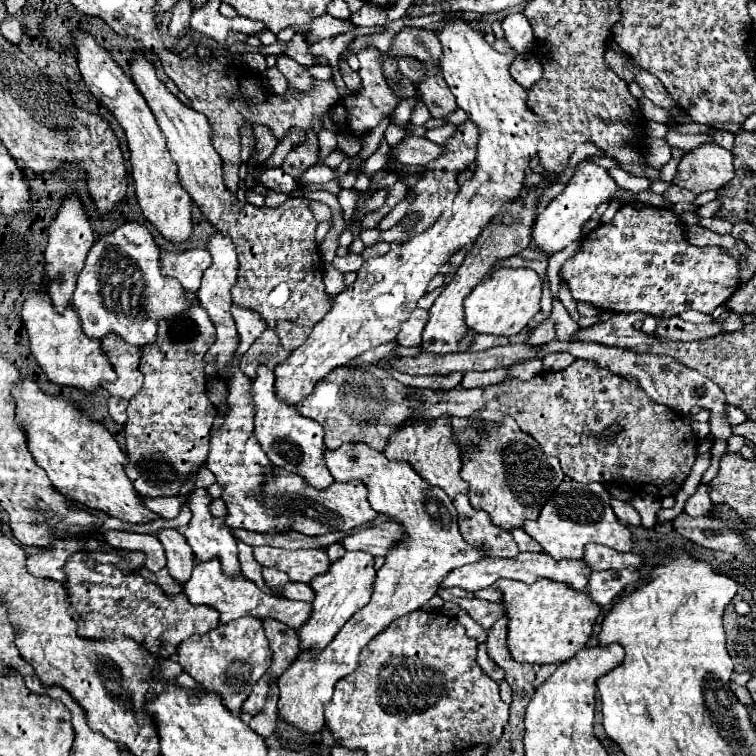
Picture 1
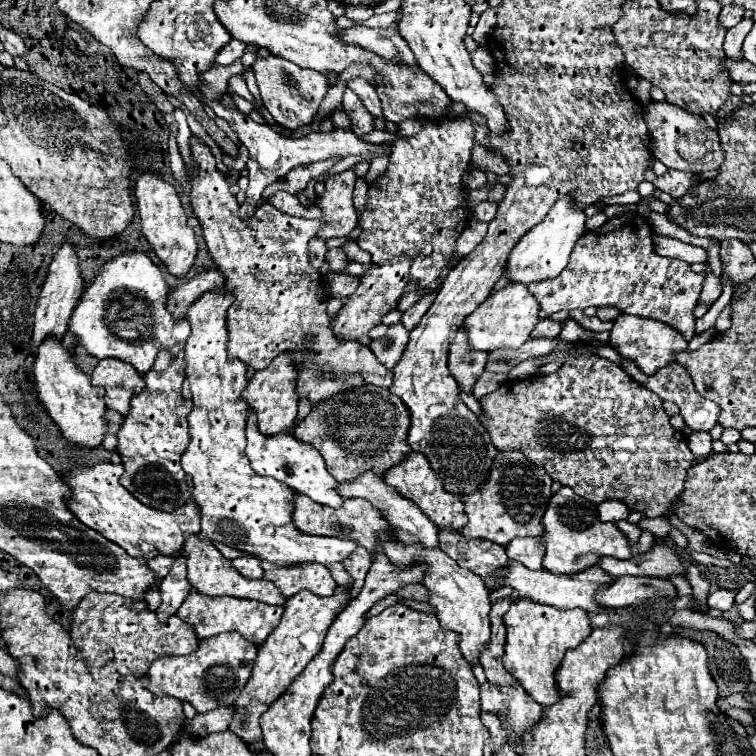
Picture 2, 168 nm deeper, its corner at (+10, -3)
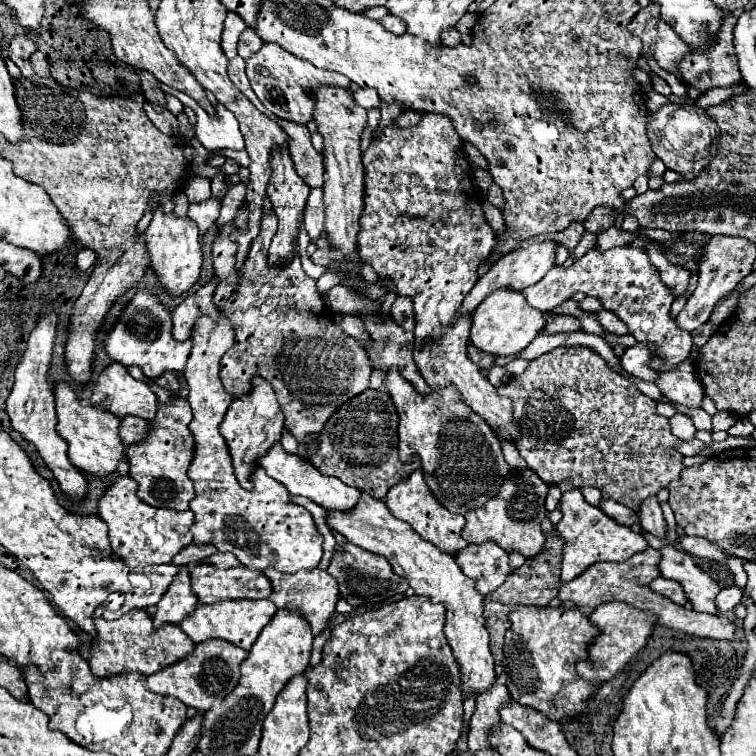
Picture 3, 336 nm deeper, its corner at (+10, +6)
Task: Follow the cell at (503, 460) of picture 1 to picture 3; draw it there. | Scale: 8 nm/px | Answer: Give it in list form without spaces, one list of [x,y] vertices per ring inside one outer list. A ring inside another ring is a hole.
[[[510,468],[510,476],[500,486],[500,492],[488,500],[482,508],[470,510],[466,514],[466,526],[462,530],[462,538],[470,544],[482,544],[482,542],[496,542],[506,552],[520,550],[526,558],[536,556],[542,550],[542,544],[546,542],[542,534],[542,520],[546,516],[546,496],[548,496],[548,484],[538,478],[538,474],[532,468]]]

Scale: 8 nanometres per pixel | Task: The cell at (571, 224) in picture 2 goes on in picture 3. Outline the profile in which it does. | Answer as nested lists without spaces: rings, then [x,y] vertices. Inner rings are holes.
[[[544,240],[544,242],[534,242],[526,248],[520,248],[520,250],[514,250],[514,252],[508,252],[506,256],[502,256],[496,264],[492,264],[492,268],[476,282],[476,286],[470,290],[470,294],[466,296],[464,304],[462,304],[462,310],[456,314],[466,314],[466,312],[472,312],[488,294],[492,294],[494,290],[498,288],[514,288],[514,290],[524,290],[526,286],[532,286],[536,282],[540,282],[546,272],[554,266],[556,262],[556,248],[560,244],[554,242],[554,240]]]

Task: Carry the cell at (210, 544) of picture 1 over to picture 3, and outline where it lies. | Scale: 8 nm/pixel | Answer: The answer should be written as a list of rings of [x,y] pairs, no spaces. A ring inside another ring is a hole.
[[[208,562],[196,564],[190,570],[192,590],[200,602],[218,602],[218,600],[260,600],[272,594],[272,582],[262,574],[250,568],[216,568]]]

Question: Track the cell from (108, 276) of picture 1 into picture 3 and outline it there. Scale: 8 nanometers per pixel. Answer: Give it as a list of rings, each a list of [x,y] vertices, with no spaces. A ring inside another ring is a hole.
[[[142,288],[132,296],[132,300],[124,306],[122,314],[114,322],[112,330],[104,334],[102,344],[106,348],[106,354],[114,362],[122,362],[126,366],[138,366],[150,378],[162,376],[170,370],[182,372],[190,356],[190,350],[192,350],[192,340],[178,342],[172,336],[170,312],[158,300],[158,296],[148,288]]]

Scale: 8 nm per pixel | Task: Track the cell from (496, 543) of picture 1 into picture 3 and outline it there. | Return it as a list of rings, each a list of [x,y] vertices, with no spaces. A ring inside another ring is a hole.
[[[494,542],[468,544],[466,548],[458,550],[454,558],[462,566],[466,576],[478,580],[476,586],[484,596],[494,592],[510,574],[508,552]]]

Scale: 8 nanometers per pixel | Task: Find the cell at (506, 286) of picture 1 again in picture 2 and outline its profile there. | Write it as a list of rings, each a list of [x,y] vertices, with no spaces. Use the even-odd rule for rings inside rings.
[[[510,283],[504,289],[490,295],[474,313],[470,313],[464,319],[470,345],[486,353],[496,351],[496,349],[518,349],[530,339],[530,333],[538,323],[538,311],[540,307],[536,299],[528,293],[526,285]]]

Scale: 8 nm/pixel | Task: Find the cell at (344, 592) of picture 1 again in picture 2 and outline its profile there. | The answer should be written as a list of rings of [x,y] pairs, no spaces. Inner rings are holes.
[[[338,587],[332,597],[318,597],[314,593],[302,591],[286,601],[284,615],[280,625],[270,633],[270,639],[258,647],[258,655],[252,667],[252,675],[242,689],[240,697],[234,703],[234,709],[238,715],[234,715],[234,723],[230,723],[230,731],[242,739],[242,743],[250,745],[260,741],[260,715],[290,687],[296,675],[312,661],[312,657],[322,649],[322,643],[326,639],[330,623],[336,619],[338,611],[344,609],[344,605],[350,601],[350,591]]]

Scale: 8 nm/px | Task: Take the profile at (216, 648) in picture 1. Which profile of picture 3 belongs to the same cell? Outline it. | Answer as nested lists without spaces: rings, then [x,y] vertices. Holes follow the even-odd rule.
[[[210,638],[206,642],[200,642],[192,654],[182,658],[180,662],[174,662],[154,674],[148,676],[148,688],[154,694],[162,696],[174,696],[182,700],[186,706],[192,706],[200,712],[210,710],[210,706],[216,700],[226,698],[230,694],[238,680],[240,680],[240,664],[248,656],[248,652],[232,642],[224,642],[220,638]]]

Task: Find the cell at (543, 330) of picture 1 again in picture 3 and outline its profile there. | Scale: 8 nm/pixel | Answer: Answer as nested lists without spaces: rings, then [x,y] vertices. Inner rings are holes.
[[[552,316],[552,320],[544,326],[544,334],[556,334],[556,332],[574,332],[580,330],[580,322],[572,316]]]

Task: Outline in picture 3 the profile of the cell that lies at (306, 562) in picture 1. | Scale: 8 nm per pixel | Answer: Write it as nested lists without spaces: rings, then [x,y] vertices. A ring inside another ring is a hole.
[[[268,568],[264,570],[264,574],[270,578],[272,582],[272,594],[270,594],[270,600],[278,606],[278,608],[296,608],[302,612],[302,616],[308,620],[314,636],[318,636],[324,626],[328,624],[334,608],[336,608],[336,602],[338,602],[338,584],[336,580],[322,568],[312,568],[312,570],[302,570],[302,572],[296,572],[296,574],[286,574],[286,572],[278,572],[274,568]]]

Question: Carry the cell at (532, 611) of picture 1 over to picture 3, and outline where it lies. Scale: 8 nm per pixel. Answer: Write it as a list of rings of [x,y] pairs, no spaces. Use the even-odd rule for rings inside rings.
[[[518,606],[510,612],[510,630],[520,638],[504,640],[504,672],[508,676],[506,686],[512,698],[524,706],[532,706],[544,712],[548,718],[562,720],[564,716],[586,714],[588,700],[598,686],[582,682],[576,674],[576,660],[586,656],[586,646],[592,642],[598,628],[590,624],[588,616],[580,608],[562,606]]]

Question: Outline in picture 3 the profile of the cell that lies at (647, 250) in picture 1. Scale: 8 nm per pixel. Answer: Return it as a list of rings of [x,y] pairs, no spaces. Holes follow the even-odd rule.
[[[618,246],[600,252],[598,248],[592,248],[582,258],[578,258],[572,266],[568,268],[554,266],[538,284],[522,290],[530,306],[542,310],[544,314],[550,314],[554,306],[566,302],[576,292],[584,292],[586,296],[600,298],[606,310],[612,310],[624,324],[628,324],[630,334],[636,340],[654,342],[658,348],[658,356],[666,360],[660,372],[674,368],[690,352],[692,334],[688,330],[682,330],[676,318],[670,316],[670,306],[676,296],[660,280],[660,272],[650,262],[646,250],[632,248],[632,246]]]

